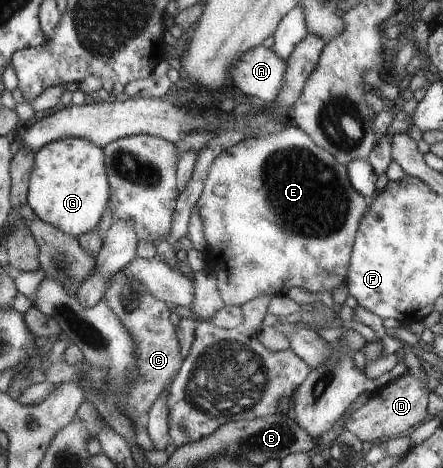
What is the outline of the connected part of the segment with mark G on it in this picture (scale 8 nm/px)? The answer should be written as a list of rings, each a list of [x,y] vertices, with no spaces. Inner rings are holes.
[[[62,138],[34,154],[28,186],[28,205],[40,221],[79,237],[94,230],[110,201],[110,183],[104,151],[82,138]]]

